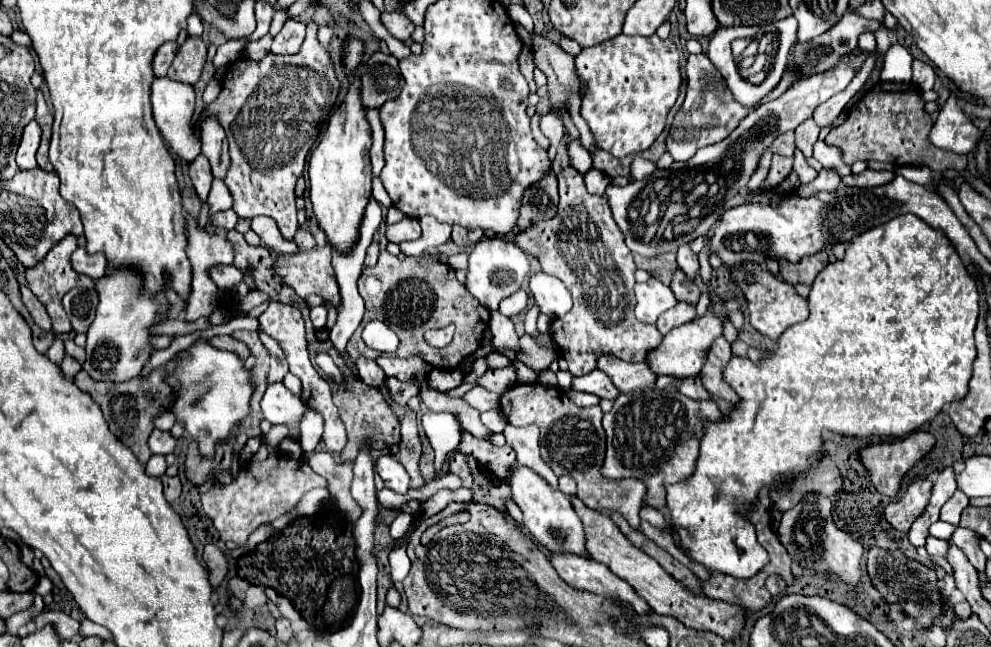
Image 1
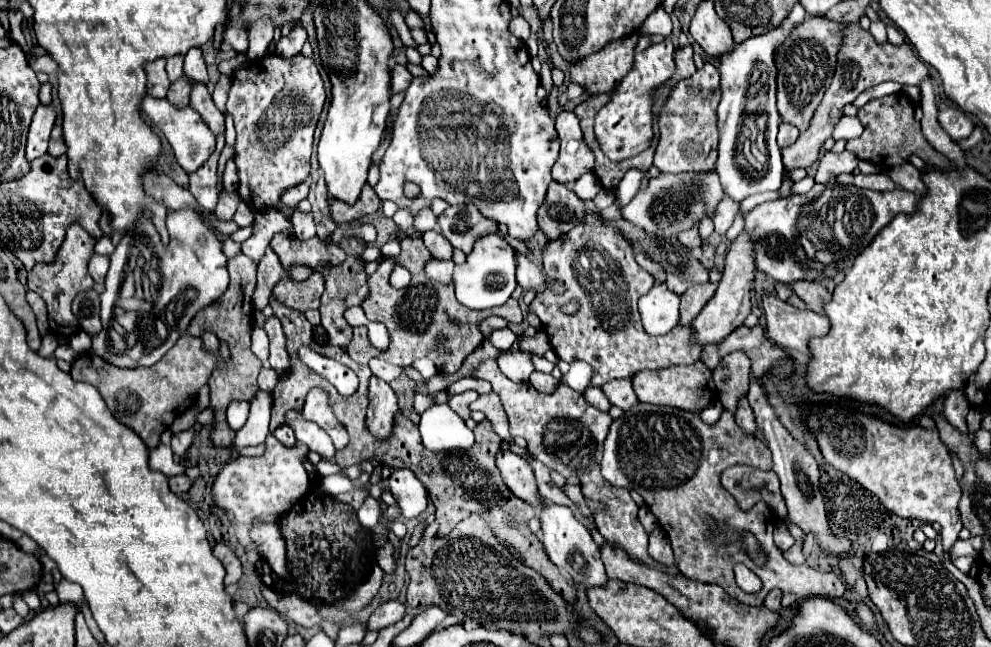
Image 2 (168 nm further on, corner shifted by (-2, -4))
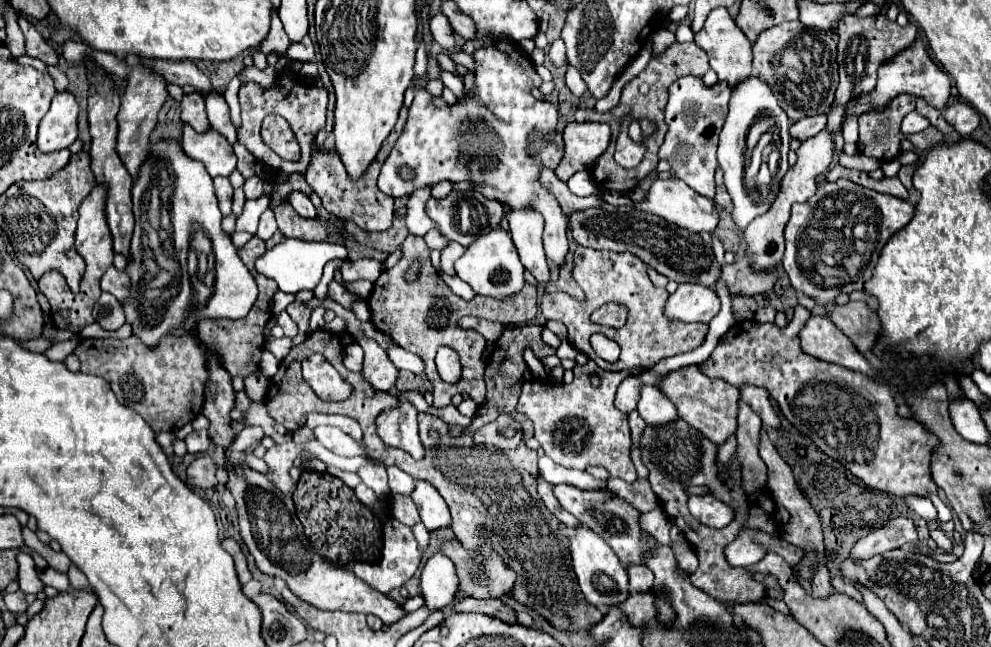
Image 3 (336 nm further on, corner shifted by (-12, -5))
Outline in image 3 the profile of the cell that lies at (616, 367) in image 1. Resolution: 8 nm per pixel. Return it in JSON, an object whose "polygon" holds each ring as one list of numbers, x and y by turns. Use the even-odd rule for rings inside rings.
{"polygon":[[684,366,682,372,674,370,666,376,660,390,676,404,680,418,684,418,692,428,700,430,710,442,722,446,738,428,738,388,724,382,724,380,710,380,706,378,696,366],[682,374,682,376,680,376]]}

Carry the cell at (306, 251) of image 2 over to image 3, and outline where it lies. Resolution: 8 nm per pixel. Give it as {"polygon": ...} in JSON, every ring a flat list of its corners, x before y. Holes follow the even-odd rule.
{"polygon":[[286,200,280,206,272,208,276,214,276,222,278,222,278,230,286,236,286,238,300,238,300,240,308,240,308,242,326,242,328,232,324,228,324,224,320,220,310,220,310,218,300,218,290,202]]}

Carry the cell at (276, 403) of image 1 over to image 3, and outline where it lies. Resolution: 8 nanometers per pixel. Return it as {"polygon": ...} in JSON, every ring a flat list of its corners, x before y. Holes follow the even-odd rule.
{"polygon":[[318,426,316,440,338,456,364,456,364,442,356,442,352,436,344,434,340,428]]}

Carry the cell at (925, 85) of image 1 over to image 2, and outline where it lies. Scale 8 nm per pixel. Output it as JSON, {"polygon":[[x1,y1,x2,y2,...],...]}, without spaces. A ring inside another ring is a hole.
{"polygon":[[850,23,848,29,846,29,846,35,844,35,844,45,838,53,838,67,836,67,832,85,826,89,824,99,820,101,808,131,802,133,794,145,782,149,784,167,786,169,810,167,818,159,822,143,832,135,834,125,844,115,844,111,842,111,844,105,852,103,862,91,882,83,882,81,896,81,896,83,902,83,902,85,920,85,926,77,928,77,926,65,922,63,922,59,914,53,914,49,908,43,904,43,900,47,894,47,890,43,878,45,870,33,862,31,860,25]]}

